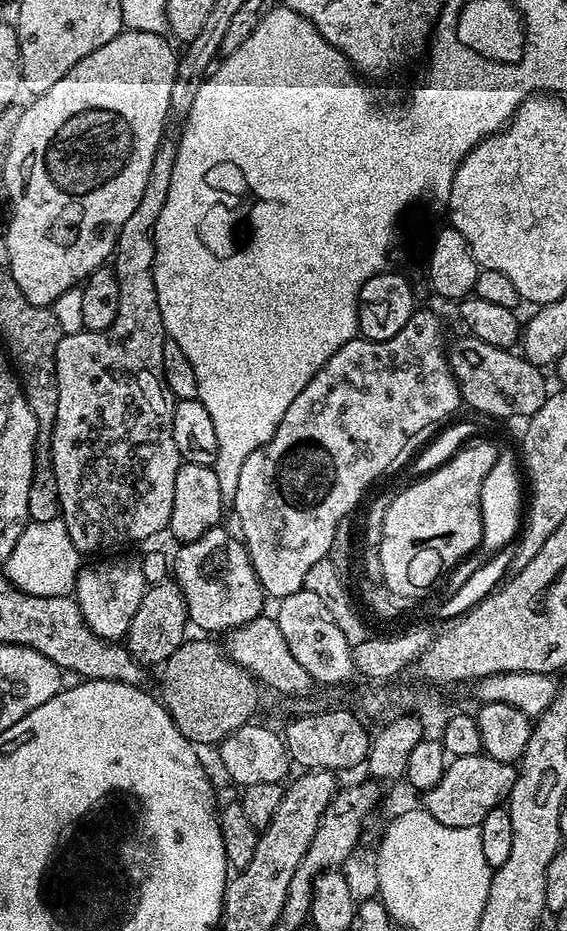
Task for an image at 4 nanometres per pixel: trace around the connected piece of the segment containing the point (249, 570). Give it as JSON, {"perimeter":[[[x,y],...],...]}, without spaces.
{"perimeter":[[[224,526],[206,530],[202,538],[189,544],[180,544],[170,564],[171,575],[184,595],[191,627],[201,628],[204,634],[227,634],[233,628],[265,615],[266,612],[266,593],[258,582],[248,557],[248,549],[233,536]]]}

